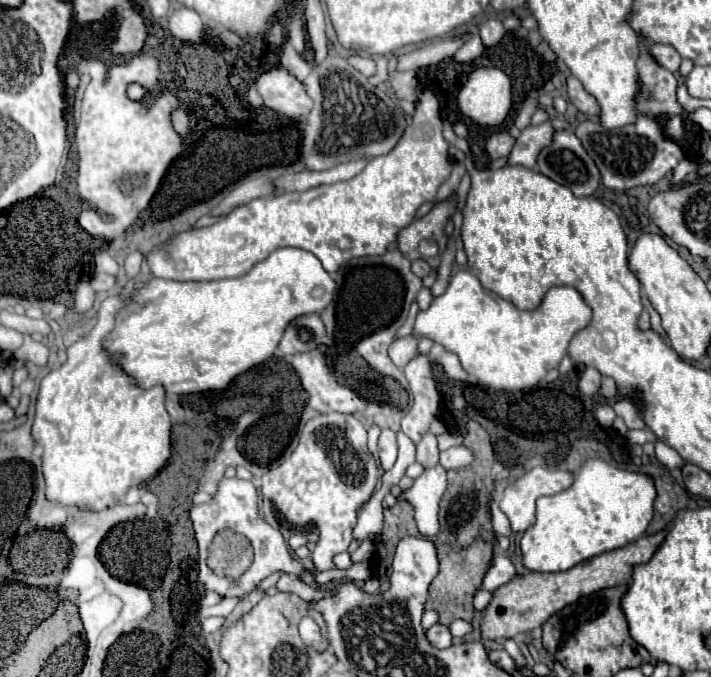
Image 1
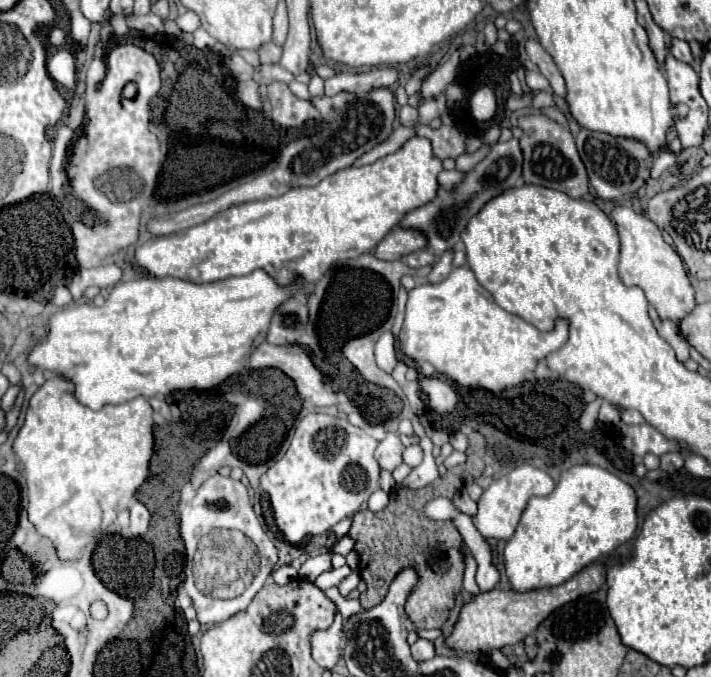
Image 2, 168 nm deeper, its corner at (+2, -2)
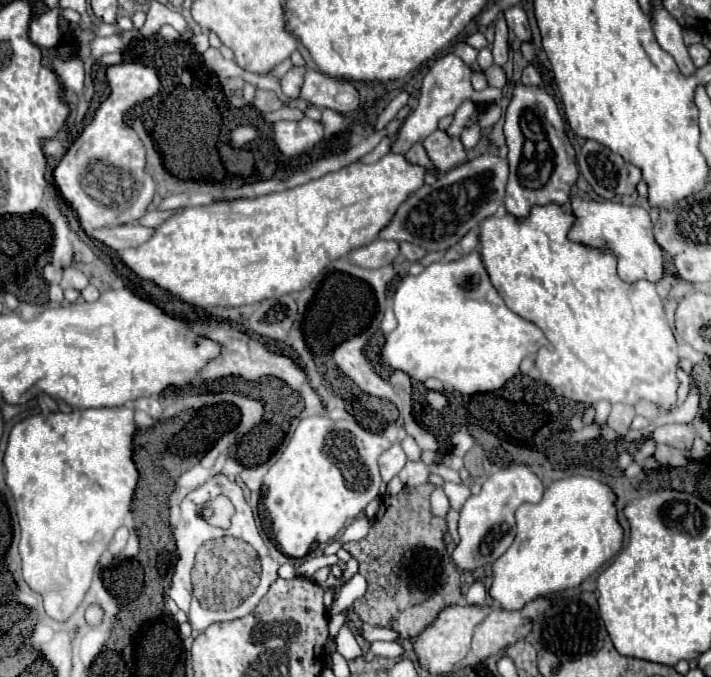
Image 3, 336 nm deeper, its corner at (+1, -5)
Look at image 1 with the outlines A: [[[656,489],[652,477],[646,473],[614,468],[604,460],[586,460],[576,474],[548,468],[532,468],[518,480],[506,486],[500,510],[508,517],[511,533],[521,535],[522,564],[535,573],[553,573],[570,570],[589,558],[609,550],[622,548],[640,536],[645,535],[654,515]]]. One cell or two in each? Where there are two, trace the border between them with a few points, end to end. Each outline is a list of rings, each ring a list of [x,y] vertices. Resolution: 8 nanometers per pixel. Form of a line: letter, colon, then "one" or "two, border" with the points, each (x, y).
A: two, border (573, 475), (568, 487), (556, 493), (542, 495), (535, 501), (534, 520), (519, 534)

